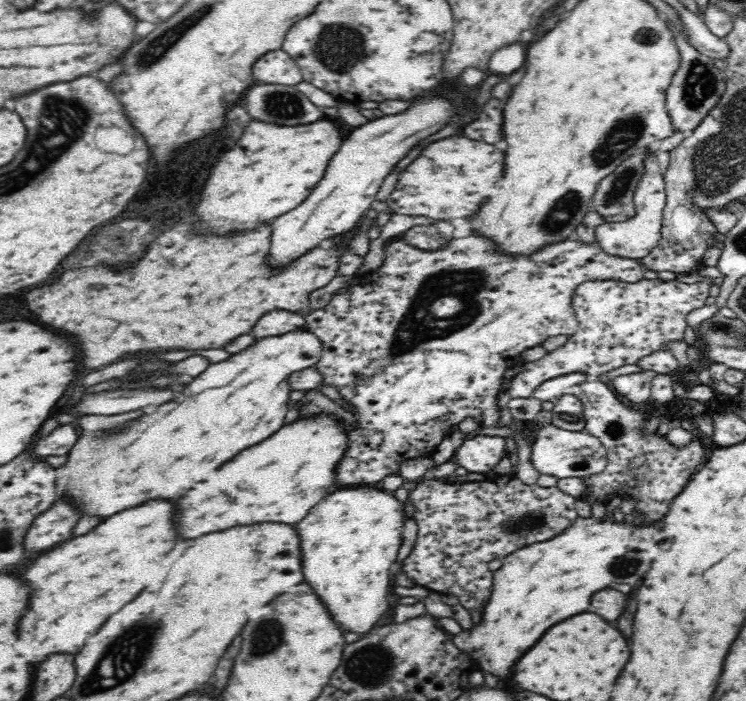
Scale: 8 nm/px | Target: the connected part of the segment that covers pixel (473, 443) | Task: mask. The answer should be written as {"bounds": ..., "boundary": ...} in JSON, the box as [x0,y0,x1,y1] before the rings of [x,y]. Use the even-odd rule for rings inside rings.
{"bounds":[454,434,504,474],"boundary":[[[476,434],[466,437],[454,453],[457,465],[465,472],[487,474],[498,464],[504,452],[504,437]]]}

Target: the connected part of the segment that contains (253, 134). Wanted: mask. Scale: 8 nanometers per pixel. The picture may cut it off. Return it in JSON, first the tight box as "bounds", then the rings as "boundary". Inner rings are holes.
{"bounds":[198,118,344,232],"boundary":[[[328,118],[288,128],[252,122],[238,146],[220,158],[206,184],[204,198],[198,206],[198,216],[206,220],[204,228],[222,232],[246,230],[254,228],[260,220],[294,210],[311,196],[312,188],[326,174],[328,162],[344,138],[344,130]]]}

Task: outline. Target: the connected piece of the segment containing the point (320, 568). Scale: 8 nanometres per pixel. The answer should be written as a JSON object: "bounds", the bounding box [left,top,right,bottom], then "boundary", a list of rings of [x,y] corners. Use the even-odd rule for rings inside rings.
{"bounds":[295,484,407,632],"boundary":[[[381,484],[333,490],[295,524],[302,545],[302,571],[344,628],[368,632],[388,610],[386,596],[393,589],[394,565],[407,517],[400,498]]]}

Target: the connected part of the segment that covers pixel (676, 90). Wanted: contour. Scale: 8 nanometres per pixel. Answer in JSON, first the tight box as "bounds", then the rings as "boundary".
{"bounds":[666,20,726,135],"boundary":[[[669,20],[667,21],[674,32],[673,37],[676,37],[678,47],[680,47],[682,64],[680,64],[678,72],[674,74],[667,90],[666,108],[675,132],[684,132],[690,135],[694,132],[694,128],[698,128],[698,124],[702,124],[702,120],[718,106],[722,94],[726,93],[726,71],[725,68],[716,66],[716,59],[702,54],[696,47],[688,44],[678,30],[673,27],[673,24]]]}

